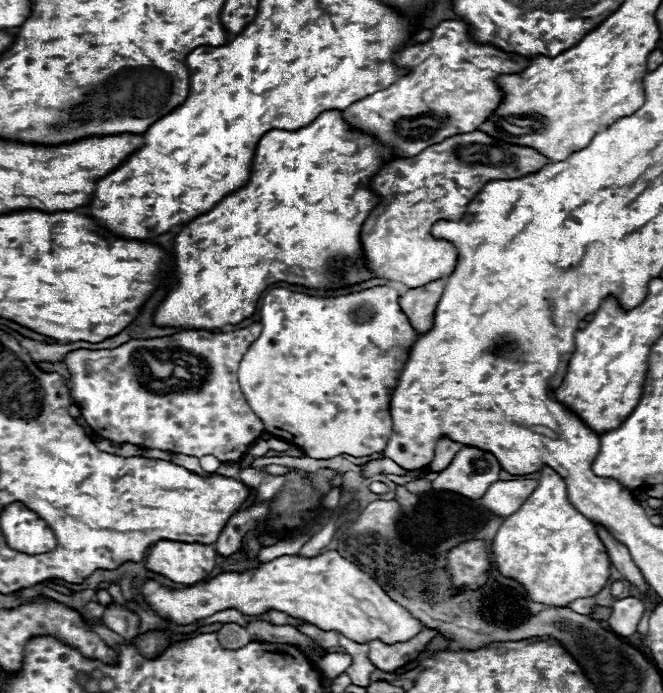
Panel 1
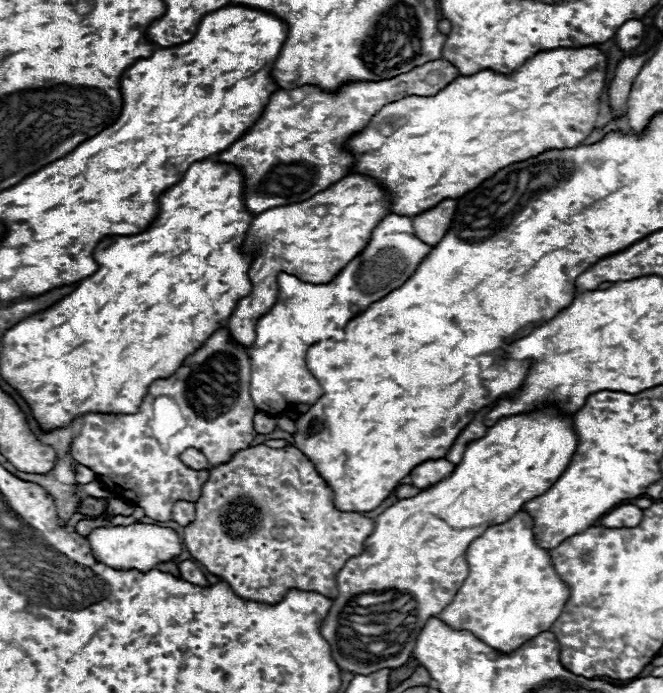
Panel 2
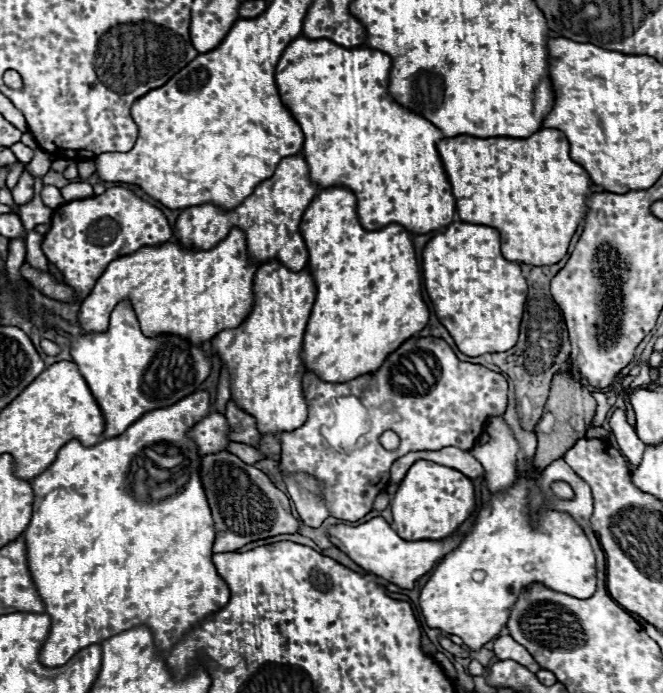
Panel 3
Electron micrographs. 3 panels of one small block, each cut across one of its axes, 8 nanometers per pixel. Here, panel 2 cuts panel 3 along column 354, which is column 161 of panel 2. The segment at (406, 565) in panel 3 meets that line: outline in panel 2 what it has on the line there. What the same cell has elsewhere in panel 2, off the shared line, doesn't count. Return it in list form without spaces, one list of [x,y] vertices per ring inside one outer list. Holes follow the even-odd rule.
[[[136,522],[132,526],[96,528],[90,532],[88,542],[92,544],[92,552],[100,562],[112,568],[122,568],[122,570],[134,568],[140,572],[148,572],[156,568],[156,564],[168,562],[182,552],[182,540],[176,530],[158,524],[142,524],[142,522]]]

